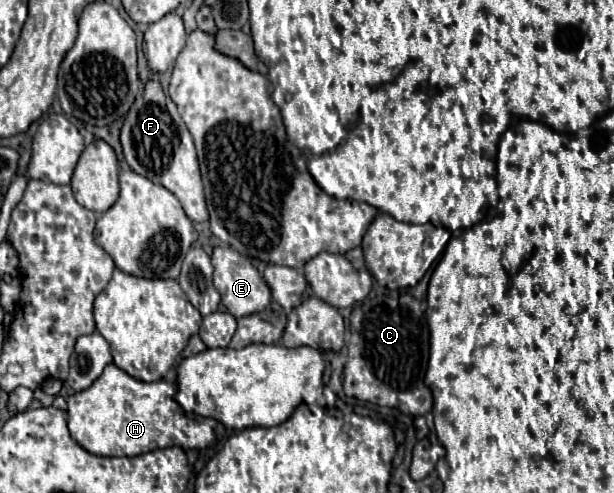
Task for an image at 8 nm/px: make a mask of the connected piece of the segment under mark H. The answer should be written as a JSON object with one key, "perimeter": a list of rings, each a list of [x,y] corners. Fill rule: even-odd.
{"perimeter":[[[107,365],[103,375],[85,391],[79,391],[67,399],[67,413],[69,413],[69,431],[71,437],[89,453],[103,455],[103,457],[133,457],[147,451],[163,449],[163,447],[181,447],[181,449],[205,449],[217,439],[223,437],[225,427],[209,417],[189,415],[181,409],[175,401],[177,383],[173,381],[157,381],[157,383],[143,383],[129,377],[117,365]]]}

